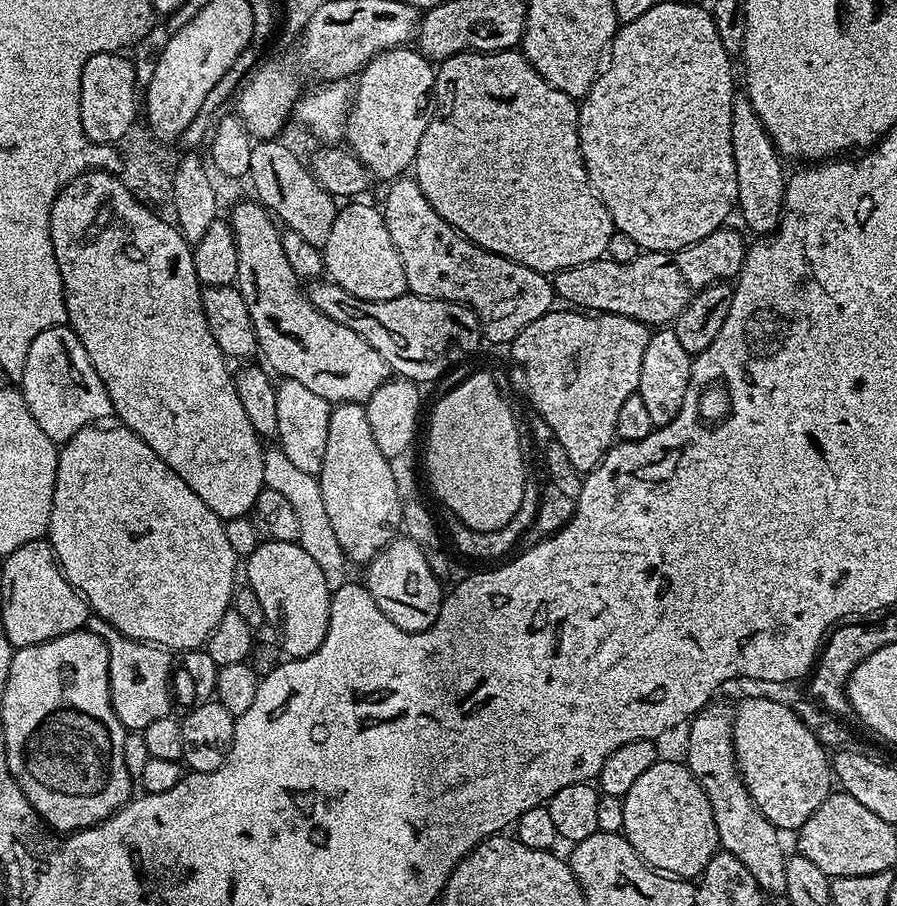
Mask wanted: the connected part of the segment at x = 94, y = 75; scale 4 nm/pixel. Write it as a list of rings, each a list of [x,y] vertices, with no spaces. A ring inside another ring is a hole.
[[[99,52],[94,54],[82,66],[82,86],[80,87],[80,113],[82,114],[82,130],[86,138],[95,144],[116,144],[133,131],[132,123],[138,112],[138,92],[136,96],[136,68],[120,52]]]

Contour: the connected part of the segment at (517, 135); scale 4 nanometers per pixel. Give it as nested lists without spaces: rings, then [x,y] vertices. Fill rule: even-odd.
[[[505,50],[502,52],[463,52],[439,61],[436,68],[436,91],[434,111],[431,113],[426,134],[418,142],[418,154],[414,165],[414,179],[426,194],[430,206],[450,222],[468,240],[490,250],[499,256],[510,258],[535,272],[555,274],[570,266],[582,266],[586,262],[601,259],[607,253],[608,243],[614,231],[612,219],[606,206],[592,189],[588,172],[584,169],[584,159],[580,153],[580,109],[577,101],[570,99],[562,90],[550,86],[534,66],[524,57],[523,51]]]

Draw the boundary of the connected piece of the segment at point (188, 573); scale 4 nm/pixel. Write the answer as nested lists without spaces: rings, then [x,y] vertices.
[[[89,426],[78,430],[78,434],[74,434],[74,438],[70,438],[59,449],[54,502],[46,537],[56,562],[65,578],[88,601],[89,609],[123,636],[129,636],[131,640],[143,640],[146,644],[154,644],[176,654],[188,652],[192,648],[204,648],[214,626],[222,622],[222,614],[229,612],[234,600],[234,589],[238,584],[238,557],[234,546],[230,546],[230,538],[226,538],[225,521],[216,516],[214,510],[210,510],[210,506],[206,506],[206,502],[202,502],[202,498],[198,498],[198,494],[194,494],[194,490],[190,490],[190,486],[186,486],[186,482],[182,482],[182,478],[178,478],[178,474],[174,474],[174,470],[170,470],[170,466],[166,466],[166,462],[162,462],[162,458],[158,458],[158,454],[154,454],[146,442],[142,442],[142,438],[138,438],[138,434],[123,426],[104,427],[108,426]]]

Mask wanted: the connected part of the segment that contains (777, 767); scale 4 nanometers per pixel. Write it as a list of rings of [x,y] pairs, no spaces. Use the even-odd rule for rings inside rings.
[[[744,696],[741,701],[732,712],[732,745],[736,751],[736,766],[740,777],[744,779],[746,790],[756,807],[777,830],[798,830],[806,822],[806,818],[810,818],[810,814],[814,814],[814,810],[822,806],[828,793],[833,791],[834,773],[829,753],[800,721],[795,707],[774,702],[765,696]]]

